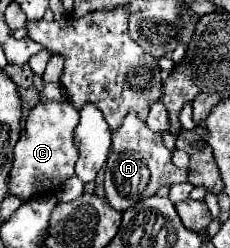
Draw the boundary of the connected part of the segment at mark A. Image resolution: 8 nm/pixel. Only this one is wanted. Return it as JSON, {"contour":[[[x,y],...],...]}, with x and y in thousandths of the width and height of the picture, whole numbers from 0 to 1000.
{"contour":[[[578,448],[535,480],[517,528],[491,536],[483,609],[457,665],[457,794],[491,843],[543,851],[596,810],[674,786],[709,746],[804,738],[813,706],[813,681],[752,665],[743,609],[709,585],[700,544],[657,528],[639,496],[613,488]]]}

